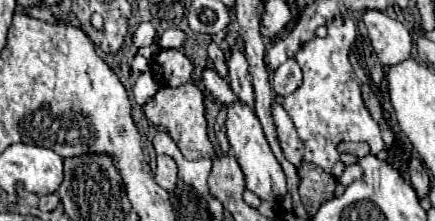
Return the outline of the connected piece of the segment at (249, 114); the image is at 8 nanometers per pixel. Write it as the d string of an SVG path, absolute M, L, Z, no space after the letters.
M205 68L203 70L203 84L205 88L211 92L213 98L217 98L221 104L225 104L229 108L229 116L227 116L227 138L231 142L231 150L245 174L245 184L247 184L247 190L251 190L253 194L257 194L261 200L271 200L271 202L279 202L279 198L283 198L283 194L287 192L285 188L285 174L277 162L277 158L273 156L267 140L265 140L265 134L263 134L263 128L261 128L261 122L259 118L255 116L255 112L249 108L249 106L243 106L239 104L239 100L231 94L231 88L227 84L227 80L223 80L221 76L217 76L215 68Z

